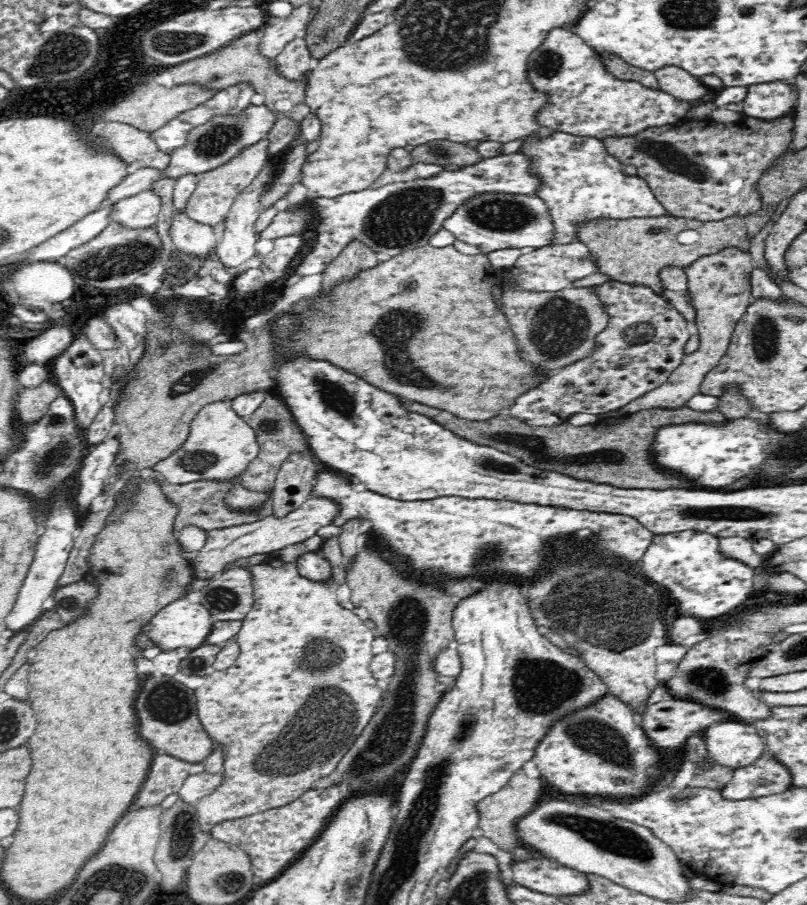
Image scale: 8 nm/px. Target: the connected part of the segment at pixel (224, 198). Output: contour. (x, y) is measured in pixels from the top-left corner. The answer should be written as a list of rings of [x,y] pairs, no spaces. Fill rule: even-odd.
[[[265,137],[258,140],[256,144],[252,144],[252,147],[245,147],[236,157],[228,160],[228,163],[214,168],[212,171],[203,172],[194,193],[186,202],[186,215],[191,220],[212,227],[227,217],[235,198],[260,176],[260,171],[264,170],[268,164],[270,160],[268,148],[270,148],[269,140]]]

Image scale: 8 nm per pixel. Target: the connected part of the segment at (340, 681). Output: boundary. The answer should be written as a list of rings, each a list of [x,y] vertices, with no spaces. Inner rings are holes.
[[[330,538],[324,542],[320,554],[330,561],[332,565],[331,579],[327,583],[316,583],[316,581],[308,580],[306,577],[300,576],[297,562],[284,562],[280,558],[271,558],[262,563],[244,567],[250,571],[252,575],[252,592],[254,604],[243,618],[242,628],[238,632],[239,656],[234,666],[227,668],[225,671],[215,671],[213,674],[204,678],[204,684],[195,691],[197,701],[197,713],[202,723],[202,727],[212,742],[216,746],[220,746],[222,750],[226,750],[226,754],[230,754],[230,750],[236,744],[250,744],[254,742],[254,756],[224,756],[222,764],[254,764],[254,776],[248,776],[248,786],[218,786],[212,794],[203,796],[196,804],[195,811],[198,815],[198,822],[204,832],[209,832],[216,824],[220,824],[225,820],[234,820],[244,818],[245,816],[255,815],[268,809],[278,808],[290,804],[293,800],[300,798],[305,792],[315,788],[315,783],[328,776],[334,768],[340,763],[341,758],[347,754],[347,750],[352,743],[361,735],[363,728],[371,719],[372,710],[382,702],[384,696],[384,686],[376,677],[372,676],[369,668],[369,662],[374,656],[372,644],[376,640],[376,633],[373,627],[365,621],[360,620],[351,610],[345,609],[338,603],[337,593],[341,587],[345,587],[346,578],[346,561],[342,555],[342,549],[338,544],[338,538]]]

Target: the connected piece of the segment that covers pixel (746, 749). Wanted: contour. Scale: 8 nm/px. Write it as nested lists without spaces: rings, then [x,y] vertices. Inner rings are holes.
[[[736,719],[709,726],[702,732],[702,738],[709,756],[734,770],[753,764],[767,750],[760,733],[749,734],[747,724]]]

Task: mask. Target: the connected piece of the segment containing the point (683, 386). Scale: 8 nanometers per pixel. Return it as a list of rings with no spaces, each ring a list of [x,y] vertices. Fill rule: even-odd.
[[[730,247],[720,252],[700,257],[684,268],[688,277],[690,302],[696,308],[696,325],[694,332],[699,335],[700,346],[696,352],[684,355],[682,364],[657,389],[647,392],[639,399],[633,400],[615,413],[634,414],[644,409],[662,408],[679,409],[688,407],[687,402],[700,393],[703,380],[726,354],[733,330],[744,316],[748,307],[756,300],[752,295],[752,271],[756,268],[748,250]]]

